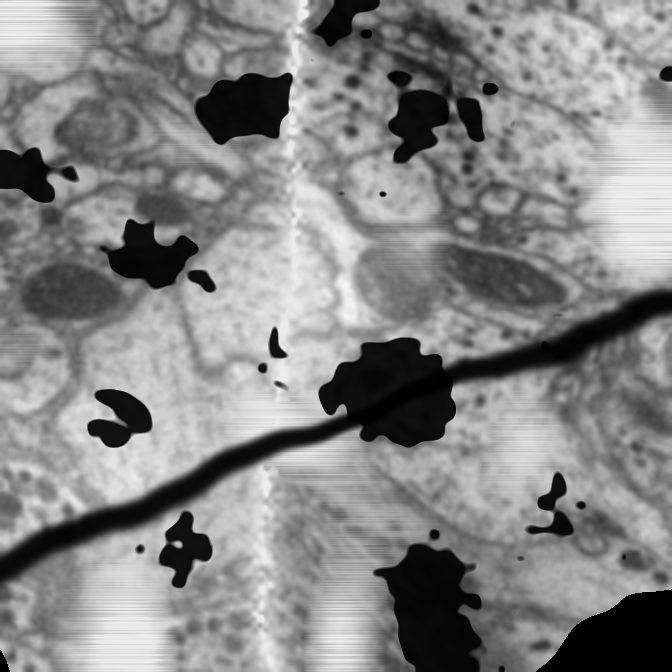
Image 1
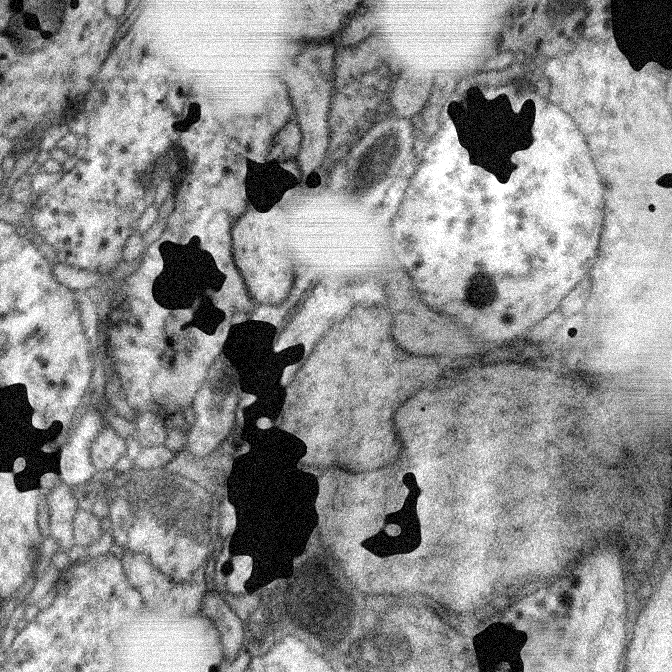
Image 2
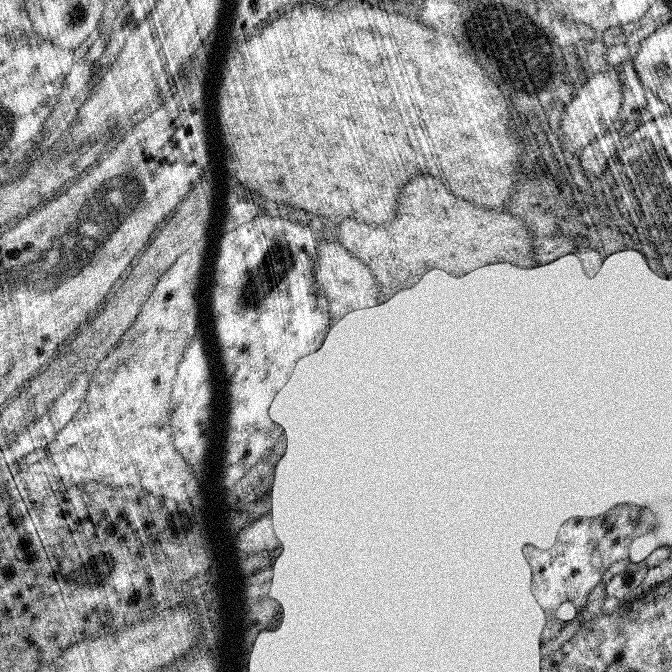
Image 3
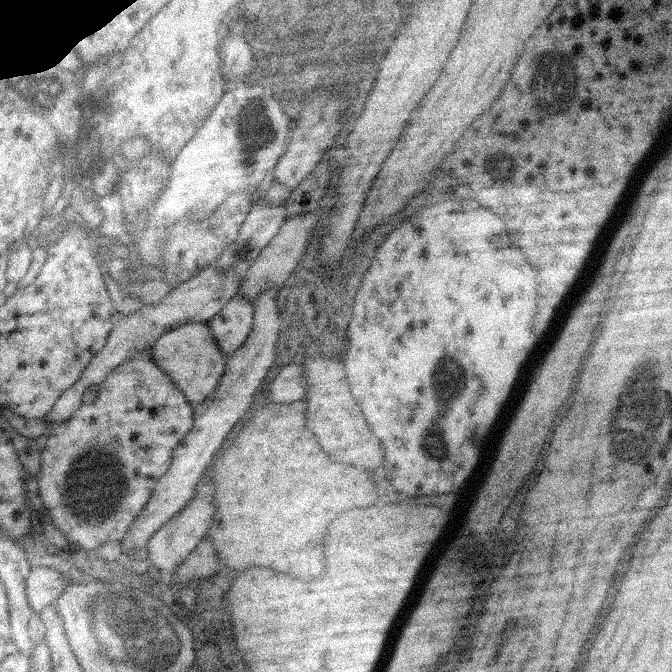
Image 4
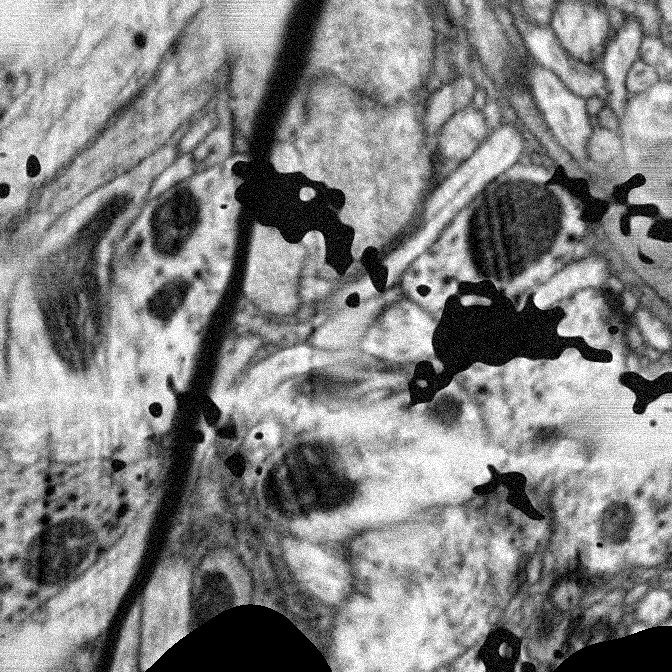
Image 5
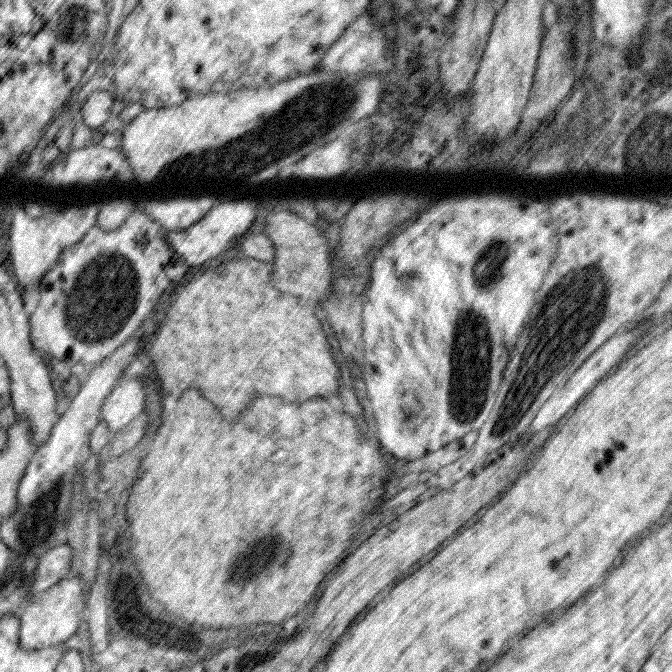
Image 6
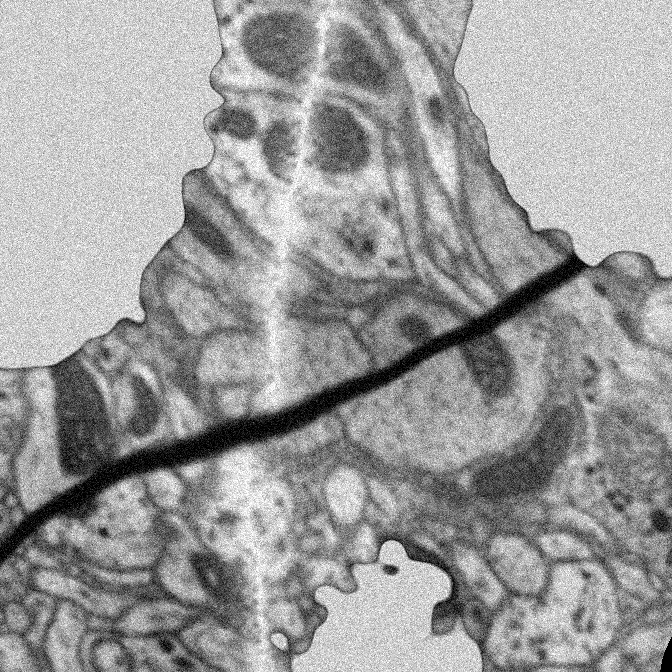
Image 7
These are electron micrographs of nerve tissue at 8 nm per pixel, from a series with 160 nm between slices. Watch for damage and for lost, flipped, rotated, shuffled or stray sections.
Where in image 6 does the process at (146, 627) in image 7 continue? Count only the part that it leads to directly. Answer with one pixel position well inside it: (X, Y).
(33, 396)

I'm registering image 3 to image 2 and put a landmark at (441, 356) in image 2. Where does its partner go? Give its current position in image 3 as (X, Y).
(318, 231)

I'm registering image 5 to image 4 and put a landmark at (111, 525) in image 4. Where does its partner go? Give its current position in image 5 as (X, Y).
(509, 184)

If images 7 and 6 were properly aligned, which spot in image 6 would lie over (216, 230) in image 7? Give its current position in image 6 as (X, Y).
(390, 226)

